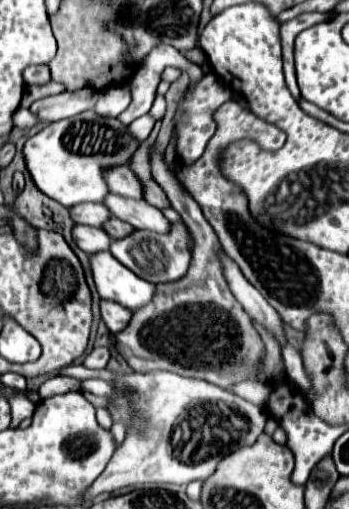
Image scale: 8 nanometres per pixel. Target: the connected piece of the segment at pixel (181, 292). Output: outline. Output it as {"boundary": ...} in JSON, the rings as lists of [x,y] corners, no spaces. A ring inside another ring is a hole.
{"boundary":[[[156,143],[150,147],[150,167],[152,179],[164,189],[170,205],[180,213],[194,237],[192,265],[182,279],[158,285],[154,303],[146,305],[142,311],[134,311],[130,327],[126,327],[122,335],[114,337],[116,349],[136,373],[172,371],[226,389],[250,375],[248,371],[260,359],[264,343],[242,305],[230,293],[222,267],[218,267],[218,259],[214,259],[214,243],[218,243],[214,229],[204,219],[194,197],[170,171],[164,153],[156,149]]]}

